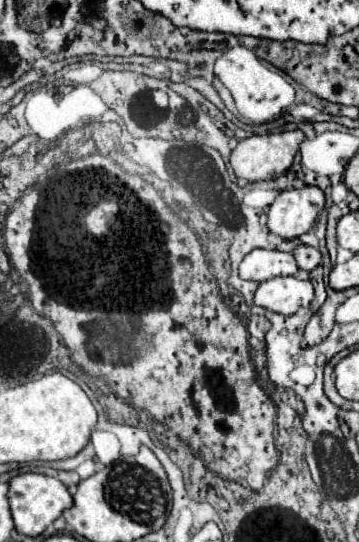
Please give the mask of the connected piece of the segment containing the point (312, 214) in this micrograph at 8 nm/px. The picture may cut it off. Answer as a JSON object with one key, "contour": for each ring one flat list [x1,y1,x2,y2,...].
{"contour":[[317,186,283,190,267,212,267,226,281,238,297,238,311,230,317,214,325,204,325,196]]}

